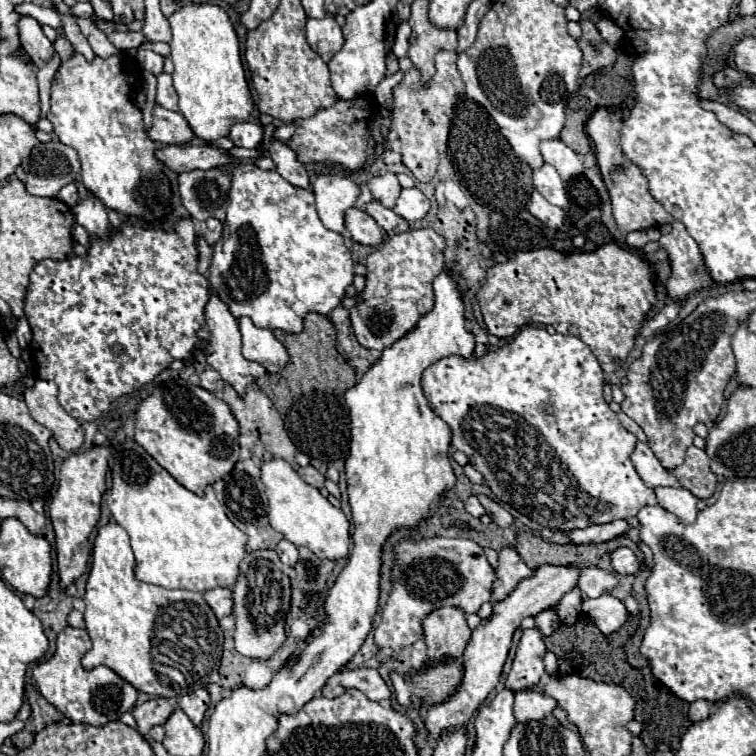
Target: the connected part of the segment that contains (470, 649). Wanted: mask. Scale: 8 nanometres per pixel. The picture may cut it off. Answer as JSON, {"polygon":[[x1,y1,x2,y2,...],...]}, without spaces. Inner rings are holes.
{"polygon":[[542,565,534,571,532,577,524,579,504,601,494,603,494,611,488,619,484,619,474,631,472,639,468,641,464,655,462,655,462,683,458,685,458,691,450,695,450,699,444,699,438,705,432,705,426,717,426,729,430,733,430,741,436,741,444,731,460,729,474,713,476,709,486,701,488,693,496,687,498,677,502,673,502,665,508,657,508,649,512,643,512,635,518,629,520,621,524,617,534,617,540,611,558,605,562,595,572,591,578,585,580,567,558,567,558,565]]}

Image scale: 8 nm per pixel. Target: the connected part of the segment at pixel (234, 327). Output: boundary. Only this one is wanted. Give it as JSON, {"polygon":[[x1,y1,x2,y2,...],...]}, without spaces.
{"polygon":[[210,295,210,301,206,305,206,327,210,331,210,339,208,339,208,347,206,347,206,361,208,365,220,373,220,377,230,383,240,395,246,393,246,387,250,383,254,383,258,377,262,377,266,373,266,369,258,363,252,363,252,361,246,361,240,353,242,349,242,341,240,341,240,329,238,329,238,321,230,315,228,307,216,297,216,295]]}

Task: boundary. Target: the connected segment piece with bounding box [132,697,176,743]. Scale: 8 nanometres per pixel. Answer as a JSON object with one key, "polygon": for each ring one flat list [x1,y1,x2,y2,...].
{"polygon":[[154,697,154,699,148,699,144,701,142,705,136,705,132,709,132,715,136,719,136,729,140,731,140,735,152,743,150,739,150,729,154,725,160,725,160,723,166,723,166,719,172,715,176,707,164,699,164,697]]}

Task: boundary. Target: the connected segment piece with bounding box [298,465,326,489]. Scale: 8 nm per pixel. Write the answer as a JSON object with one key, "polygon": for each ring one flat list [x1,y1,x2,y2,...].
{"polygon":[[312,465,300,467,298,473,300,473,300,477,302,477,308,485,312,485,312,487,316,487,316,489,322,489,322,487,324,487,324,481,326,481,324,475,320,475]]}

